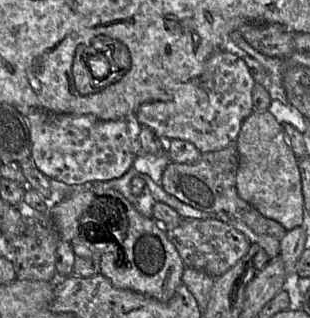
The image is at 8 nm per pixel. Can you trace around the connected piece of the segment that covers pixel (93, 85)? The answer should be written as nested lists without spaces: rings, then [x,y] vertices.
[[[100,44],[93,47],[84,47],[84,54],[82,56],[75,56],[73,62],[73,77],[77,91],[82,95],[96,93],[103,88],[100,87],[103,79],[96,79],[92,76],[89,68],[89,58],[96,52],[104,52],[110,62],[110,73],[117,71],[117,63],[114,60],[114,47],[112,44]]]

